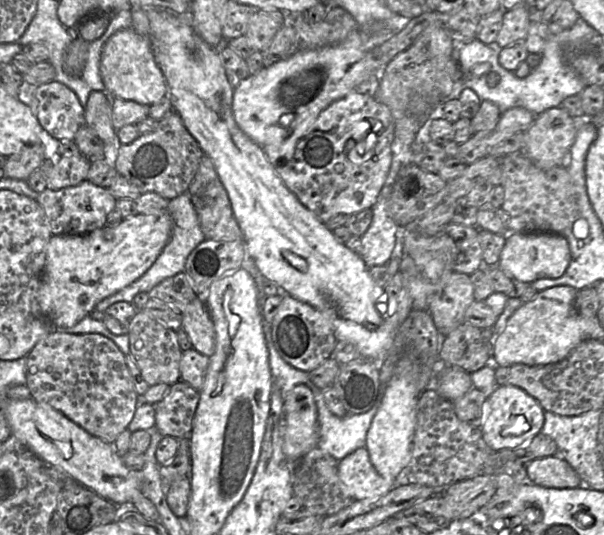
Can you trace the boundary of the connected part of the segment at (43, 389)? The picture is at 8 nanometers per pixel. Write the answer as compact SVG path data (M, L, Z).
M51 332L27 354L25 375L34 400L48 404L109 444L127 429L140 402L125 355L113 341L98 333Z

